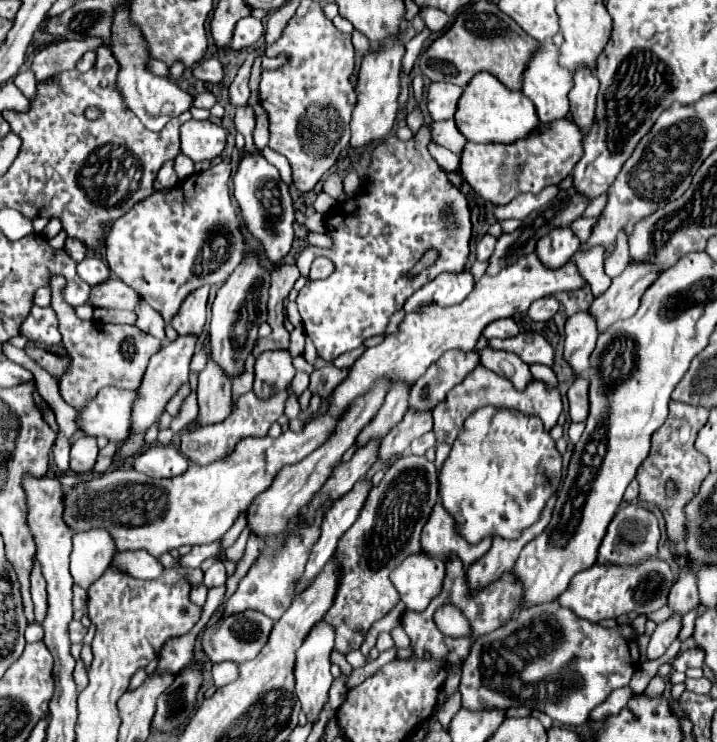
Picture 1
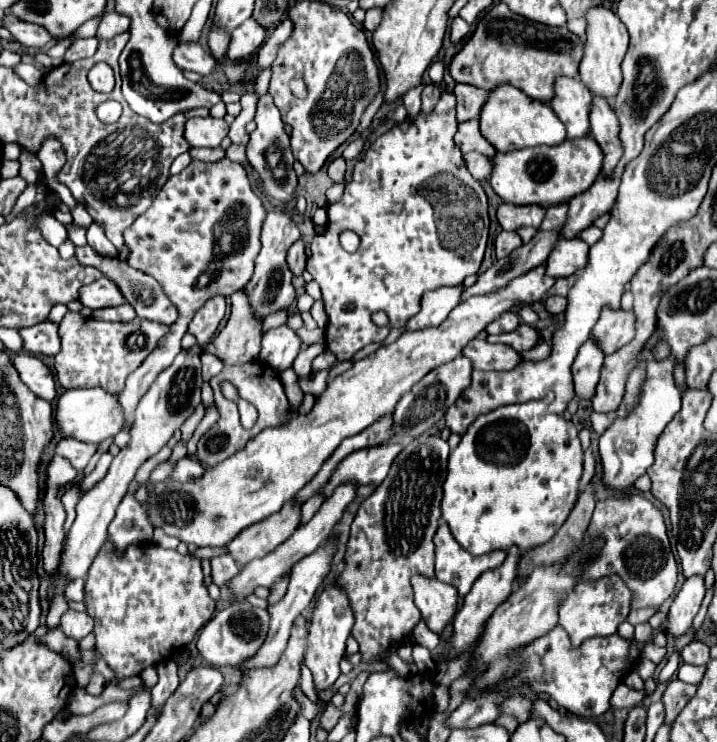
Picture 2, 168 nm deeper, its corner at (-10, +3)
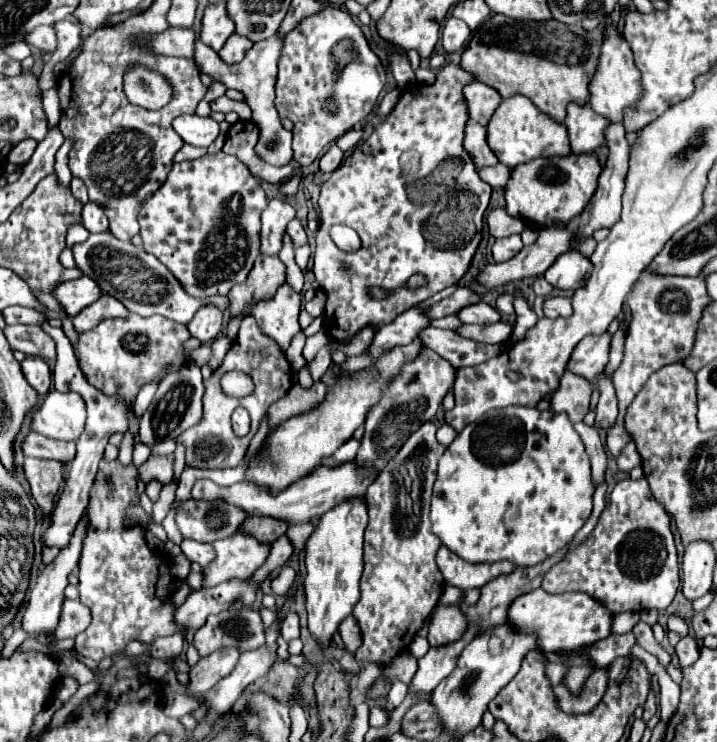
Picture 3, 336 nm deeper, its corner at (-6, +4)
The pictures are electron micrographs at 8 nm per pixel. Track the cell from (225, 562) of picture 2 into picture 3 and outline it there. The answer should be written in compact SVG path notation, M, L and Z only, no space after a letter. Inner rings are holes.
M184 540L180 544L180 548L182 548L182 552L186 554L188 560L198 562L202 568L208 566L212 562L212 558L214 558L214 548L210 544L200 544L200 542L192 542L192 540Z

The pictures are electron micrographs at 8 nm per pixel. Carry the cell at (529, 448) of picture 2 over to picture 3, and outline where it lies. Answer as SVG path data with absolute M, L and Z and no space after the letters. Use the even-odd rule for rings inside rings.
M510 406L510 408L500 408L484 414L480 420L468 424L456 440L446 448L438 462L438 472L436 472L436 482L434 482L434 494L432 494L432 510L430 510L430 520L432 520L432 534L440 538L440 542L454 552L456 556L464 558L466 562L500 562L500 560L510 560L514 566L536 566L556 554L560 548L568 546L576 532L586 524L586 520L592 514L592 496L594 496L596 486L592 486L592 472L590 472L590 462L588 454L584 450L584 442L580 442L580 436L576 434L572 422L568 420L566 414L554 414L550 410L538 410L538 408L526 408L526 406Z

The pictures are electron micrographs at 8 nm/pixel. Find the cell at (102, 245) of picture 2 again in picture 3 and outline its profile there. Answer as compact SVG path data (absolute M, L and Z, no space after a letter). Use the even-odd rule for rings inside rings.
M86 202L82 210L82 224L88 232L108 230L108 218L104 214L104 206L100 206L98 202Z

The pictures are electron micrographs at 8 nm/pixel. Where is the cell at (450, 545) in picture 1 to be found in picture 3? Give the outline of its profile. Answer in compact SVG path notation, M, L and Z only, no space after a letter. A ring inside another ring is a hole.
M440 546L436 562L444 576L444 582L448 586L456 586L462 590L482 588L490 580L494 580L502 574L510 574L514 570L512 562L506 562L506 560L494 562L494 564L468 564L462 558L458 558L456 554L452 554L446 546Z

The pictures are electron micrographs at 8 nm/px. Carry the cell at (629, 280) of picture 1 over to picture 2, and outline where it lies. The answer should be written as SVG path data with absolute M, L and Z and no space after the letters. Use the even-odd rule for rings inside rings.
M604 307L592 333L596 335L596 341L600 343L600 349L604 353L614 353L634 339L636 335L634 325L636 325L636 315L632 315L632 309L624 311L622 307L618 309Z

